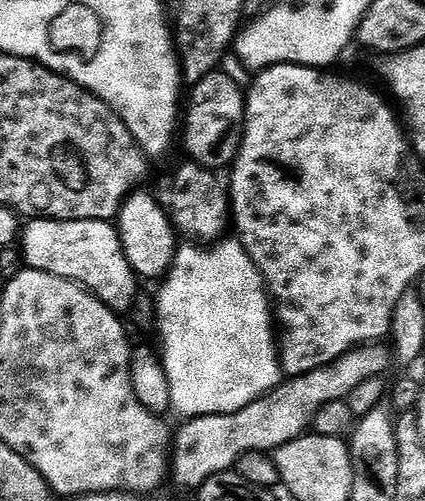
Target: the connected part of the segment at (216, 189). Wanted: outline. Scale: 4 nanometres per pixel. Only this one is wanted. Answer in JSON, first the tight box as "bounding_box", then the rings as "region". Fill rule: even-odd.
{"bounding_box":[160,162,232,242],"region":[[[185,162],[174,172],[166,193],[160,196],[160,203],[170,217],[170,223],[179,233],[191,236],[194,242],[212,242],[223,235],[232,216],[232,205],[225,183],[217,180],[211,169],[200,164]]]}

